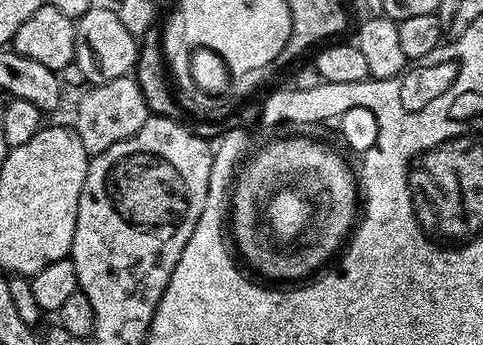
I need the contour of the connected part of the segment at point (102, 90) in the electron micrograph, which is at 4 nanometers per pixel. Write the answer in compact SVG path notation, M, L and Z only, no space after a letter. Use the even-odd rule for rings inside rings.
M129 76L85 89L78 106L78 120L74 129L78 140L82 140L82 148L86 148L89 156L95 156L134 136L134 132L138 132L138 128L146 124L149 116L150 111L142 96L142 88L138 88L135 77Z

